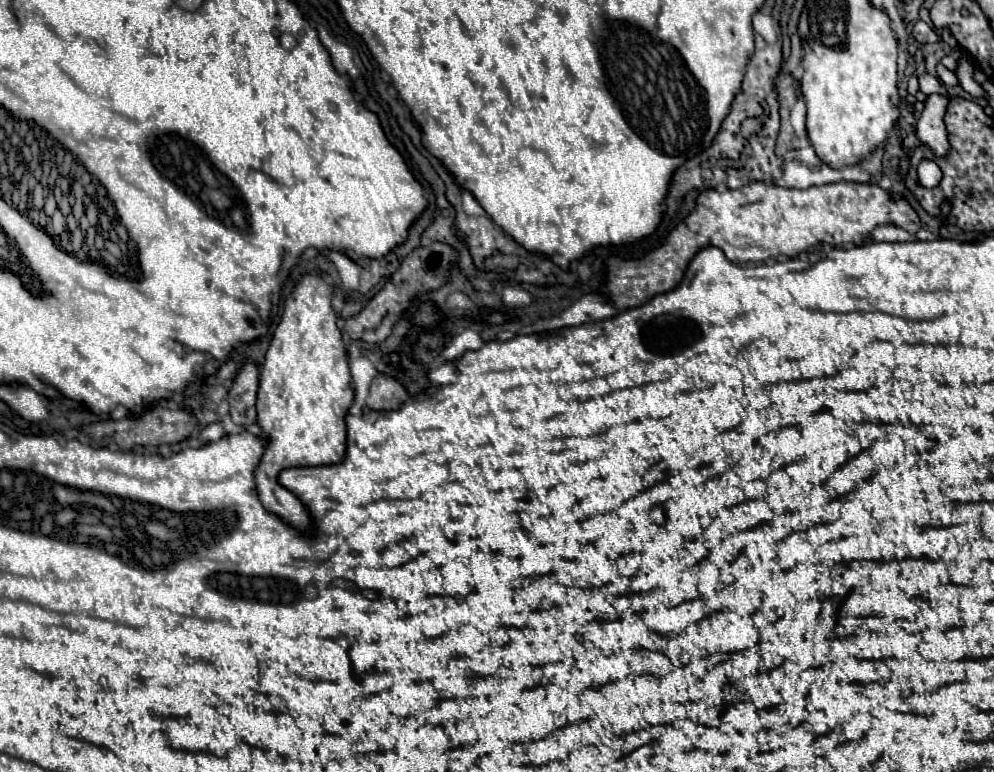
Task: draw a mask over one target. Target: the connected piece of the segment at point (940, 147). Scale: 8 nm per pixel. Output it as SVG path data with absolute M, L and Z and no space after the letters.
M931 94L925 102L925 110L917 122L917 136L923 144L931 146L937 156L945 156L949 152L947 130L945 130L945 110L947 98L943 94Z

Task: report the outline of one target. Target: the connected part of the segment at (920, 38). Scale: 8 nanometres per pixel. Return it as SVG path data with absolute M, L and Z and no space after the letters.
M915 24L913 36L915 36L917 42L939 42L937 32L931 32L931 28L927 24Z

